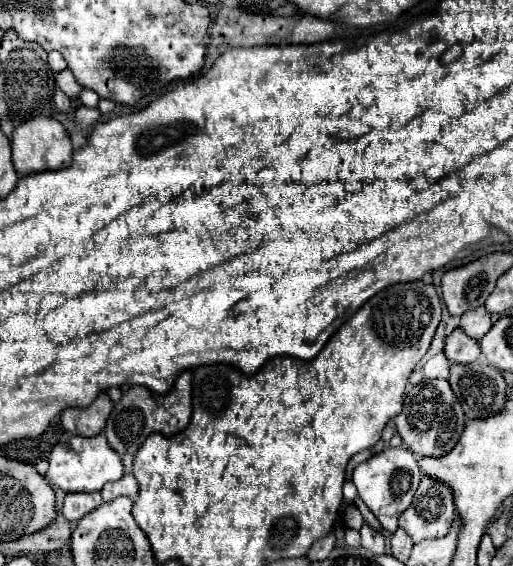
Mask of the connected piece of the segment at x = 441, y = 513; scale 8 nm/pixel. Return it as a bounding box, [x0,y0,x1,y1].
[399,476,455,542]

